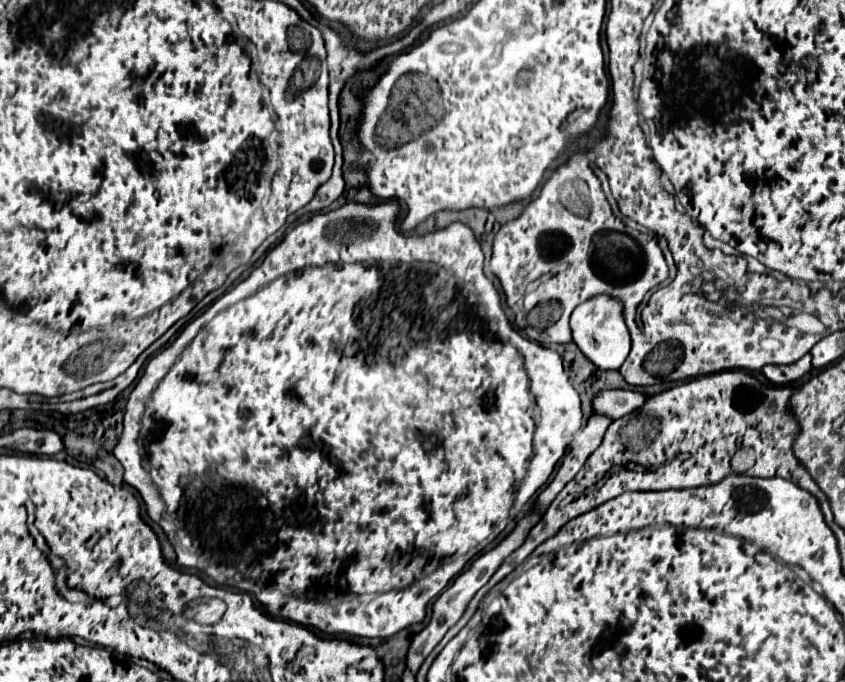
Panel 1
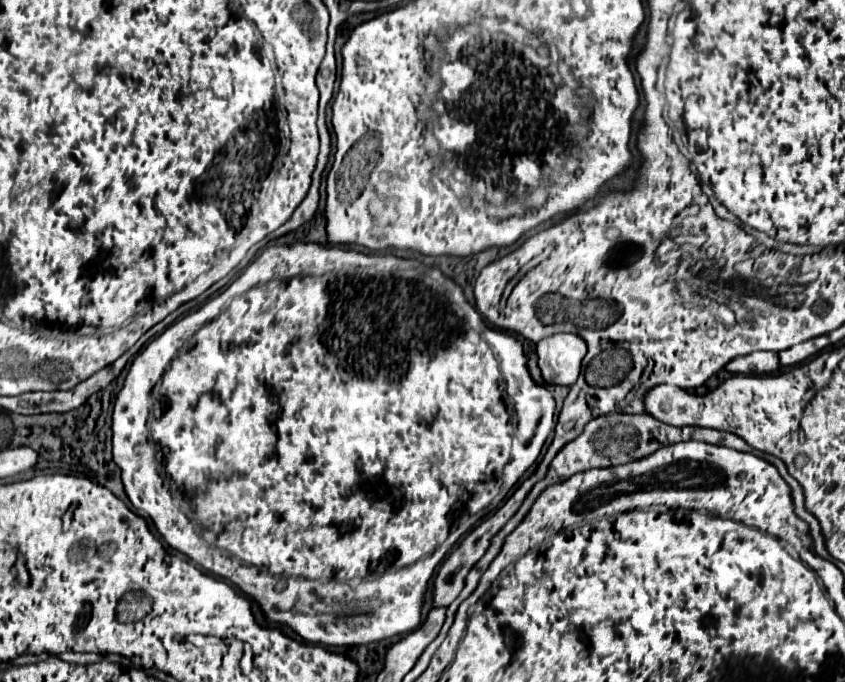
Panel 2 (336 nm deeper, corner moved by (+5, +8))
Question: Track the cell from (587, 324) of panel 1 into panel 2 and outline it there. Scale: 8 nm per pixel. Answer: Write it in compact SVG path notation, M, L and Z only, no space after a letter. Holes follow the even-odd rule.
M554 334L538 342L536 354L546 384L572 386L586 356L586 342L576 334Z

